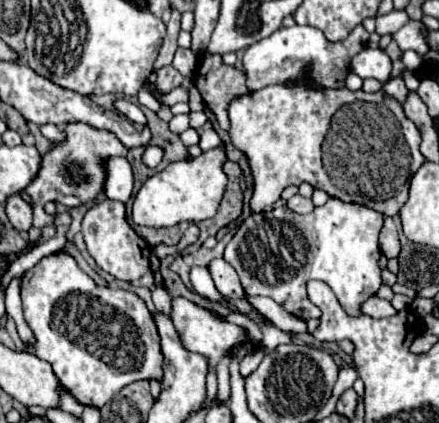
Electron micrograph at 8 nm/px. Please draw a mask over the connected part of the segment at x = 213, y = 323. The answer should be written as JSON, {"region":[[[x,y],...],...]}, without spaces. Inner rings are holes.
{"region":[[[173,297],[171,299],[171,321],[177,329],[177,335],[179,335],[179,341],[183,343],[183,347],[187,351],[195,351],[199,355],[203,355],[209,363],[209,369],[217,375],[217,381],[219,381],[219,397],[217,401],[219,403],[227,403],[229,401],[229,395],[231,395],[231,385],[229,385],[229,363],[233,359],[233,349],[243,345],[243,343],[251,343],[251,335],[235,325],[235,323],[229,323],[225,321],[223,317],[219,317],[215,311],[207,311],[195,303],[191,303],[189,299],[183,299],[183,297]]]}

